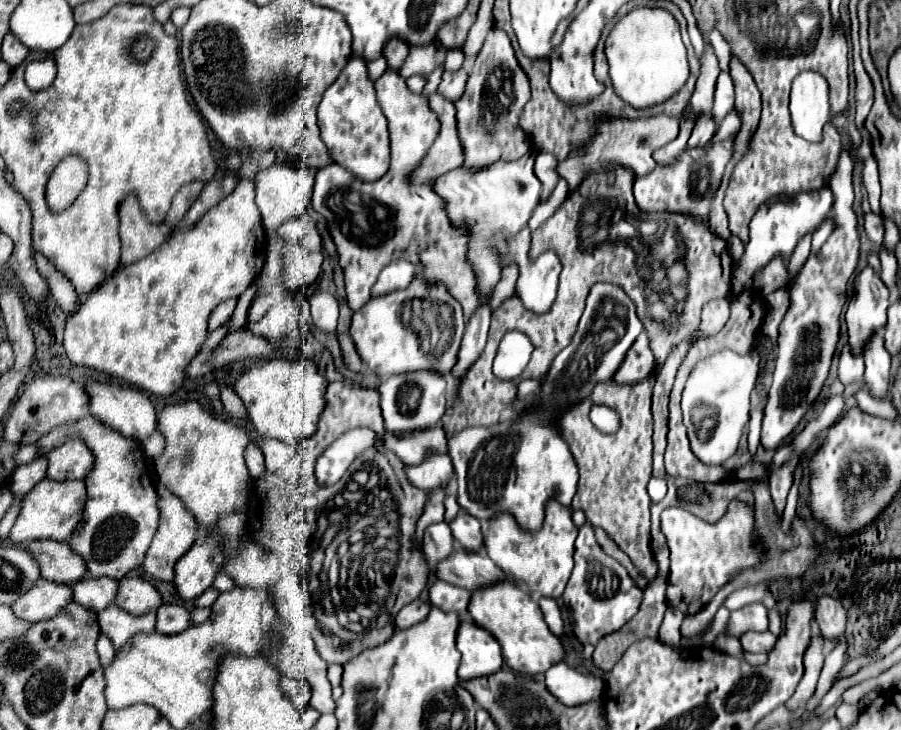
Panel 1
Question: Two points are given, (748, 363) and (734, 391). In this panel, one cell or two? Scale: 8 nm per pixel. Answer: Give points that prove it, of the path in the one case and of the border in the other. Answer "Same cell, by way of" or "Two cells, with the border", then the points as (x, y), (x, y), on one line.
Same cell, by way of (746, 378)

